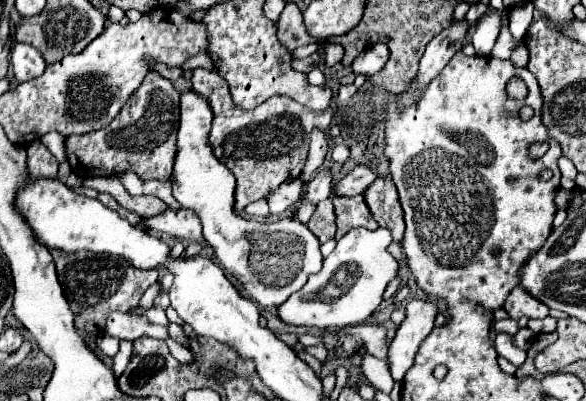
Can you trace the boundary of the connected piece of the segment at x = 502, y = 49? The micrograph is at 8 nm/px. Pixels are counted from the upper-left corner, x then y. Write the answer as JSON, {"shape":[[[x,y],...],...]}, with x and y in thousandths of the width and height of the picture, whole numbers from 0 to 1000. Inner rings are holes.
{"shape":[[[858,40],[858,65],[855,65],[855,85],[838,125],[838,140],[841,145],[852,145],[852,150],[869,150],[872,130],[889,110],[889,100],[879,100],[869,80],[869,65],[865,65],[865,45]]]}

